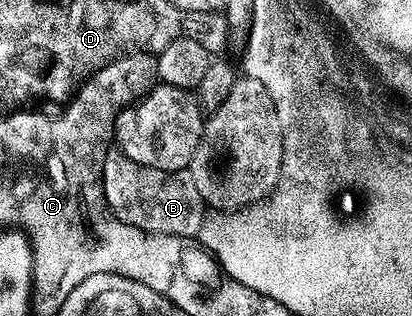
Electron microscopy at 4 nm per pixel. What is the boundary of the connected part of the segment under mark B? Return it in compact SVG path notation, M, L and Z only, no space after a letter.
M110 147L103 159L101 182L110 213L123 223L155 235L193 239L200 234L201 220L206 217L207 209L199 191L195 191L195 183L188 176L143 167L135 163L135 159L127 159L121 149Z

